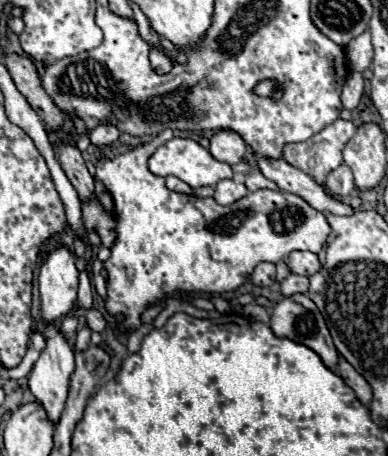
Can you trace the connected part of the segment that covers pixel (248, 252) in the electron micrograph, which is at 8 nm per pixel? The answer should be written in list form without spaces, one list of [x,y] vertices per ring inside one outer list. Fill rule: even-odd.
[[[167,128],[151,142],[148,142],[148,144],[142,144],[142,146],[138,146],[138,148],[134,148],[134,150],[128,150],[128,152],[124,152],[124,154],[112,158],[112,160],[110,160],[110,158],[100,160],[100,162],[98,162],[98,168],[96,168],[96,176],[104,182],[106,190],[110,192],[110,196],[114,196],[116,242],[114,242],[114,246],[112,246],[112,256],[104,262],[104,268],[106,268],[106,272],[108,272],[108,298],[106,298],[106,310],[108,310],[108,314],[114,316],[114,318],[122,316],[120,326],[118,326],[118,332],[120,332],[120,334],[138,330],[140,324],[142,324],[142,314],[146,312],[146,308],[152,306],[152,302],[158,302],[158,300],[162,300],[162,298],[166,298],[166,296],[170,296],[170,294],[176,294],[176,292],[204,292],[204,294],[226,294],[226,292],[234,292],[238,286],[242,286],[242,284],[250,278],[250,274],[252,274],[252,270],[254,270],[254,266],[256,266],[258,262],[272,262],[272,264],[276,264],[276,262],[284,260],[284,258],[286,258],[290,252],[294,252],[294,250],[320,252],[322,246],[324,246],[324,242],[326,242],[326,236],[330,234],[330,226],[328,226],[326,218],[320,216],[318,210],[310,210],[310,204],[308,204],[306,200],[302,200],[300,196],[290,194],[290,192],[282,192],[282,190],[256,190],[256,192],[250,192],[248,196],[244,196],[242,200],[238,200],[238,202],[234,202],[234,204],[220,206],[220,204],[216,204],[214,198],[196,198],[196,196],[176,194],[176,192],[168,190],[166,184],[164,184],[164,178],[152,174],[146,166],[148,166],[148,156],[152,156],[152,152],[154,152],[159,145],[171,140],[173,137],[173,131]]]

